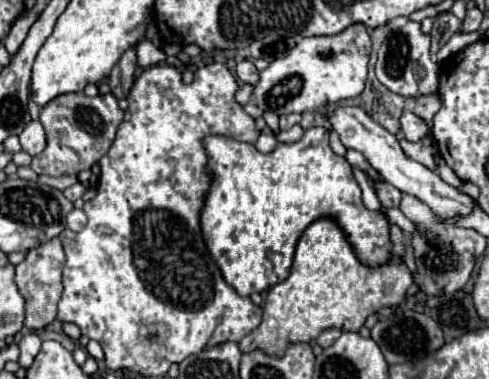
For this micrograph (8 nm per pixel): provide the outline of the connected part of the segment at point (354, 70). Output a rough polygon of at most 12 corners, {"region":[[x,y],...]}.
{"region":[[362,23],[306,37],[260,73],[252,99],[276,115],[364,91]]}

